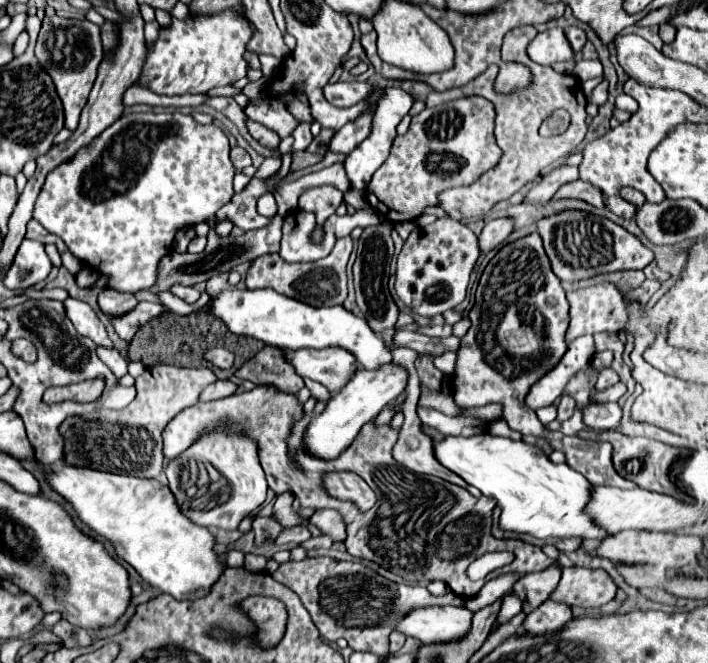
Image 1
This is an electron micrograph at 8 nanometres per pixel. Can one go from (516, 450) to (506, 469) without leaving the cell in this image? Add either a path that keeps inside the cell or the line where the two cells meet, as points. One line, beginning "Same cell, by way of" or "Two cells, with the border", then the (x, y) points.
Same cell, by way of (503, 468)

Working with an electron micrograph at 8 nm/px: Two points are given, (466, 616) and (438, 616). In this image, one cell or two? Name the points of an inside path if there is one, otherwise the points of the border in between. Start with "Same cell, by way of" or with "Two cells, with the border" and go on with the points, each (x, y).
Same cell, by way of (452, 616)

